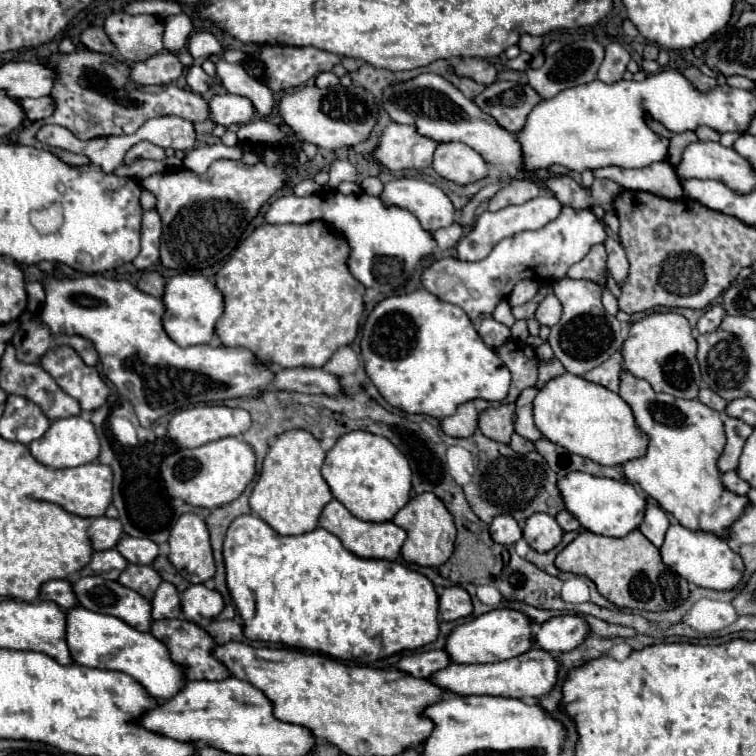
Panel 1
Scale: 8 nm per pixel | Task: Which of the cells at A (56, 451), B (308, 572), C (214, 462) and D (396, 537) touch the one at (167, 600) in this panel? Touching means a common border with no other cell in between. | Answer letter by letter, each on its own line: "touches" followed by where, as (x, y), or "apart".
A: apart
B: apart
C: apart
D: apart

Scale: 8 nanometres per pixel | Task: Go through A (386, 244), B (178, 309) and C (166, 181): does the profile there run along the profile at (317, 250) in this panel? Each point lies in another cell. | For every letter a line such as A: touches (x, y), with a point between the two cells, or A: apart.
A: touches (333, 231)
B: touches (223, 308)
C: touches (229, 256)

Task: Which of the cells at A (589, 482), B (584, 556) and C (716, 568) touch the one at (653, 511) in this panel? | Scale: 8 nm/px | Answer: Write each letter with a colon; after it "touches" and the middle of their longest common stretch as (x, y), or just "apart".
A: touches (642, 515)
B: touches (647, 538)
C: touches (664, 534)

